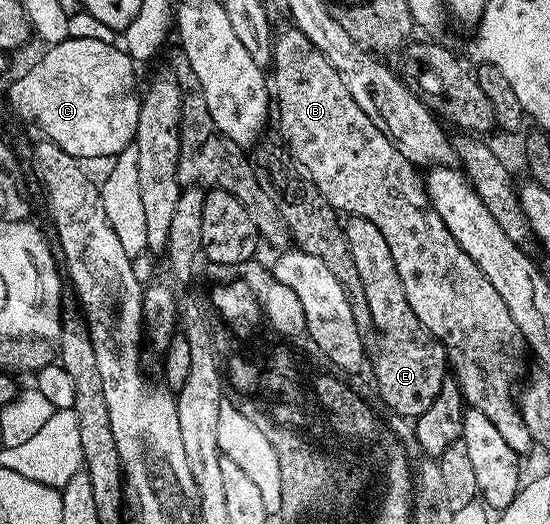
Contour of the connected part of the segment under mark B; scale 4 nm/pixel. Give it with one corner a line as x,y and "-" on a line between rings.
287,29
281,34
279,31
274,38
274,106
280,109
278,130
284,136
285,146
337,212
370,220
370,224
375,224
378,232
386,236
406,300
414,316
418,316
421,324
444,345
448,365
462,388
465,403
471,409
482,412
482,416
490,416
502,440
514,448
517,456
524,456
528,449
533,449
534,443
530,428
526,428
526,420
522,420
520,415
514,390
512,394
512,385
524,370
526,343
518,324
514,324
506,308
506,300
502,300
494,284
486,280
486,272
482,272
482,268
478,268
478,264
474,264
474,260
470,260
470,256
459,247
443,223
442,216
432,207
421,171
406,160
384,131
378,129
374,120
358,108
357,101
350,96
350,92
346,92
346,84
342,84
342,76
334,72
330,60
326,60
326,56
322,56
322,52
318,52
318,48
314,48
314,44
310,44
300,30

